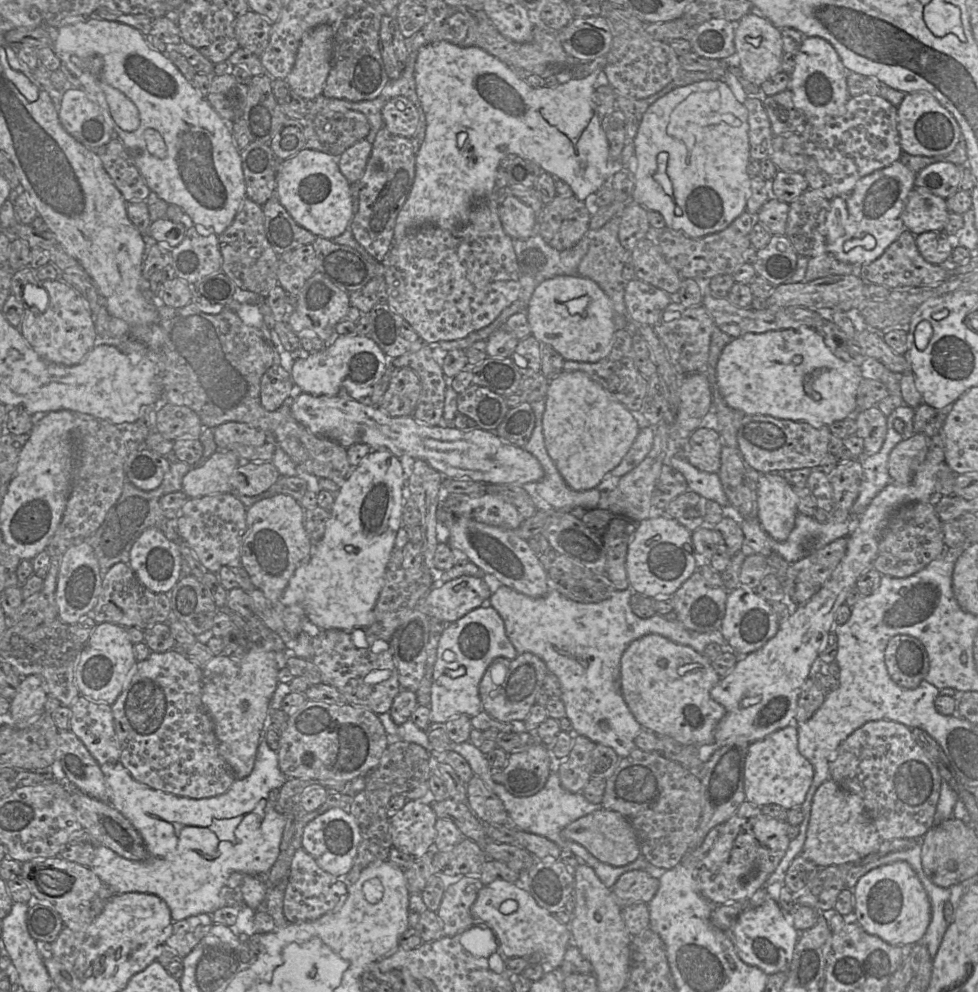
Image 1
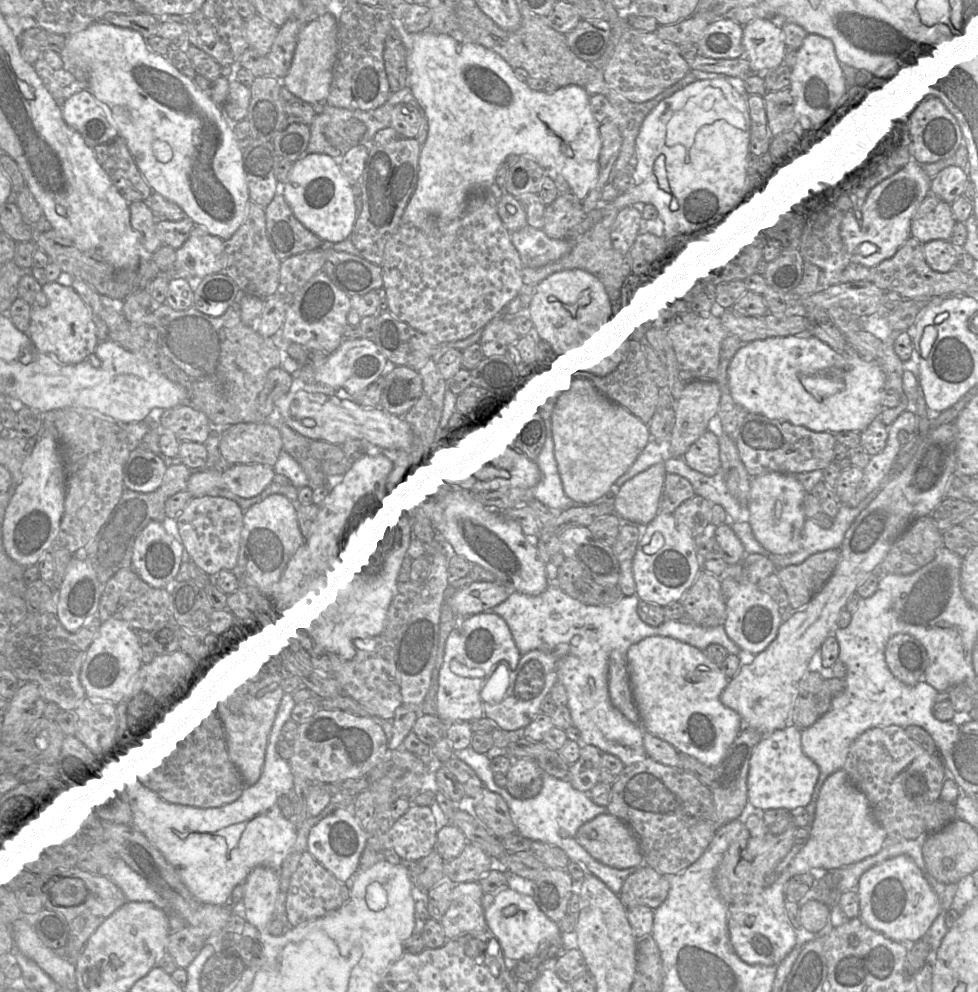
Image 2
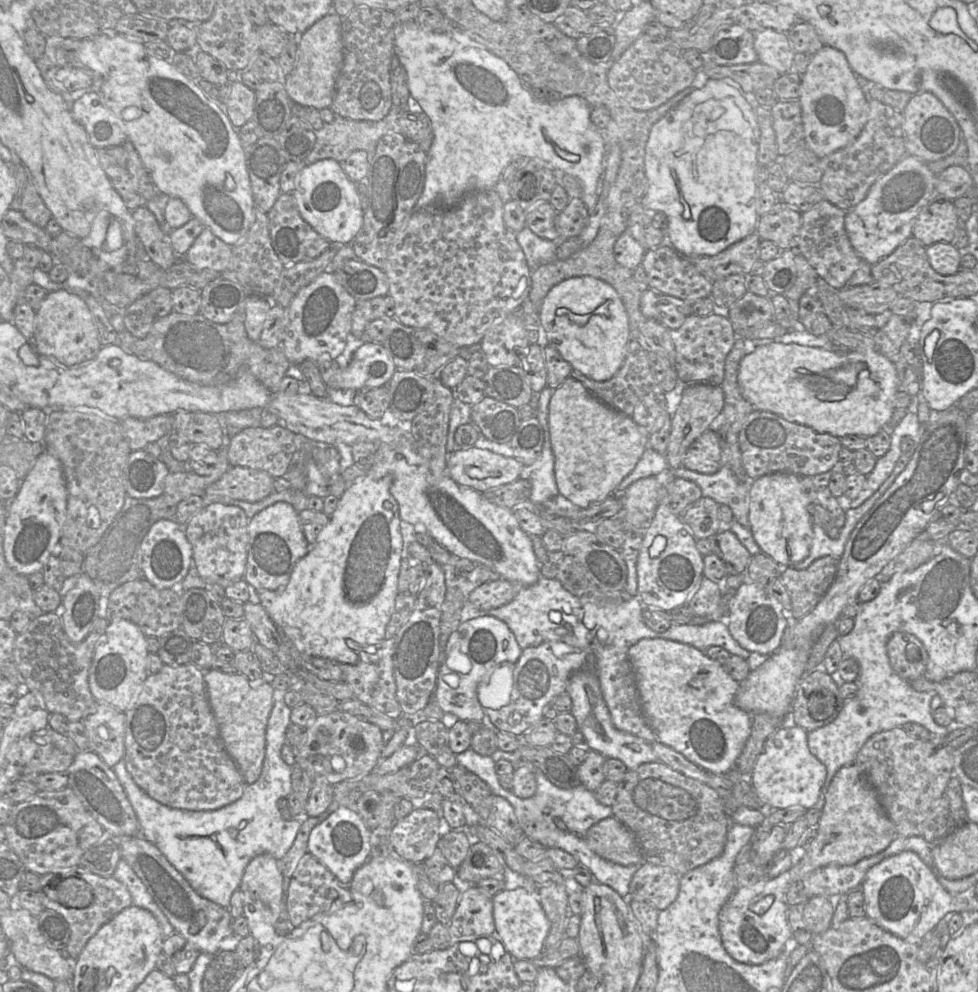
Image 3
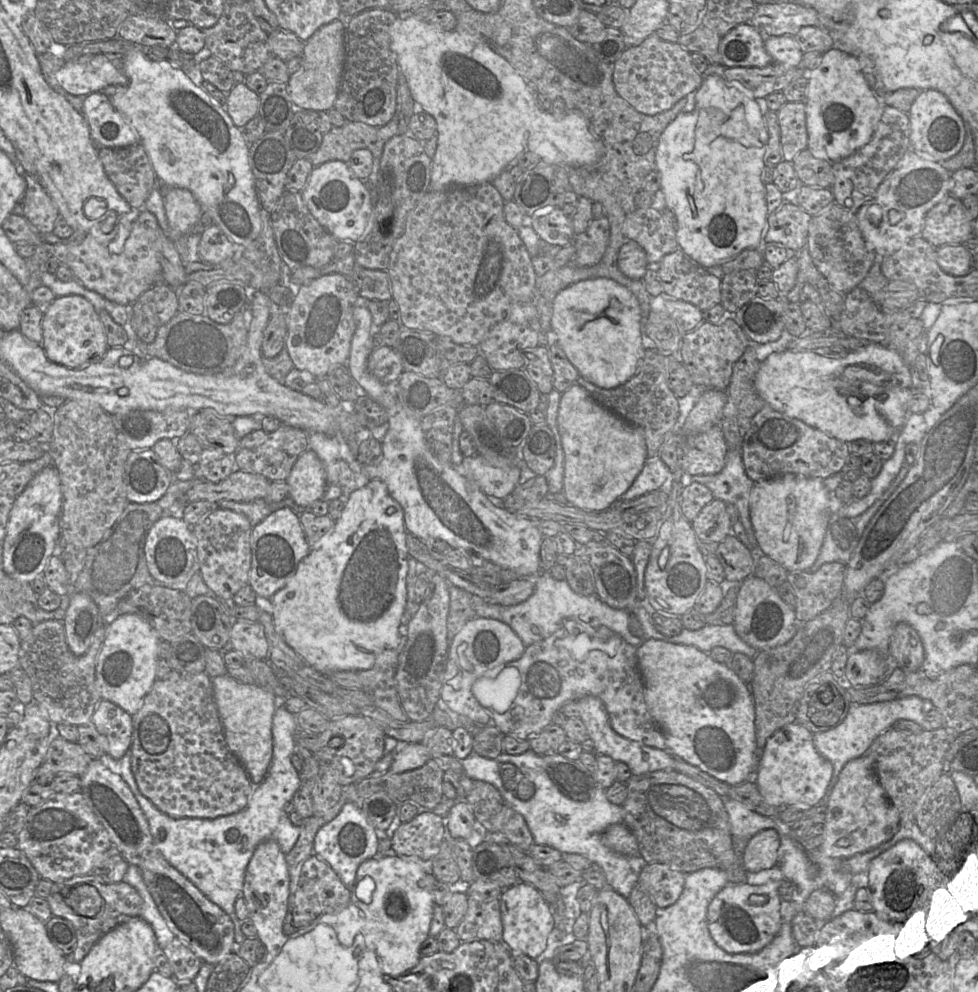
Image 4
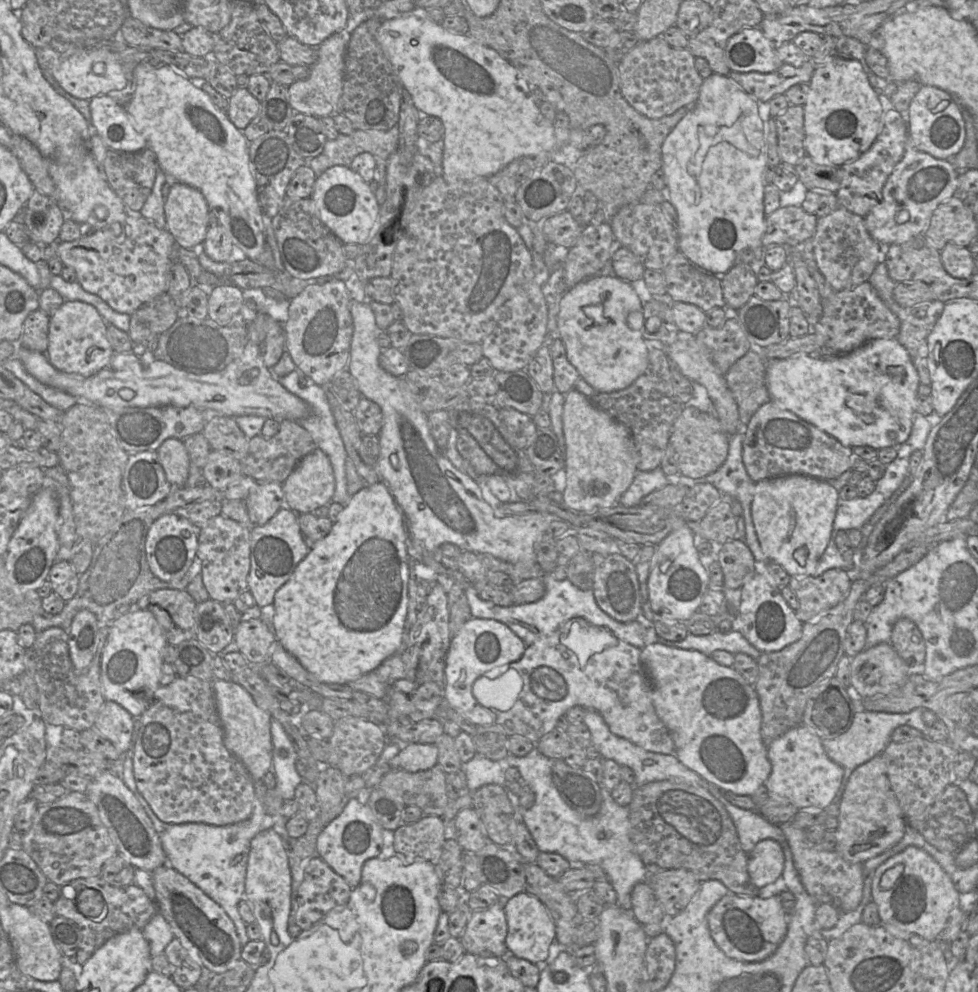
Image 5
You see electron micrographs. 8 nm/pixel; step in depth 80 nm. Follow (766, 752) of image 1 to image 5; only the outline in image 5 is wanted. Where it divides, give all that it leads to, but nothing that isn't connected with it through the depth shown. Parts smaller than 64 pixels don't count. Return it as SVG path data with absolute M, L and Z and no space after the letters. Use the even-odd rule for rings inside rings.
M804 725L796 726L768 747L771 773L764 786L800 809L825 809L834 799L844 775L843 768L826 754L822 739Z

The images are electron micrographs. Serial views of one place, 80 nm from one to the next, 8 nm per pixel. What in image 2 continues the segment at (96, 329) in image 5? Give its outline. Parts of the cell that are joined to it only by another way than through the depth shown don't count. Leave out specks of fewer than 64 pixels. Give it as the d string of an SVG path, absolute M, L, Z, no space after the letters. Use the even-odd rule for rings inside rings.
M47 282L42 291L48 299L45 307L36 302L31 306L30 326L27 335L36 349L63 364L78 364L88 359L99 344L97 330L90 310L72 286Z

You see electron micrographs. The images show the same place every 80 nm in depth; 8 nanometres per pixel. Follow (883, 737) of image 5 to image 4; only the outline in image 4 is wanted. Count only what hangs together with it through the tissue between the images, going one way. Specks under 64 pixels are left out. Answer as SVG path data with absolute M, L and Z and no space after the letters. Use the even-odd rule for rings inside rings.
M906 696L873 704L851 703L845 719L838 726L813 734L815 748L833 766L831 787L836 785L842 768L849 761L866 755L874 740L886 730L894 727L898 721L911 720L922 726L924 730L931 731L933 728L923 712L923 704L924 700L918 696Z

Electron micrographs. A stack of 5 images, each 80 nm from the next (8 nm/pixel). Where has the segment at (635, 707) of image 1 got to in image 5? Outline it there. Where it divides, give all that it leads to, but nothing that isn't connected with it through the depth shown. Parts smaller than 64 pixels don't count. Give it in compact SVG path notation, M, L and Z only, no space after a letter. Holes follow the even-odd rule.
M653 643L641 648L640 660L652 686L652 701L669 730L678 760L724 792L752 796L768 779L772 765L761 736L762 713L758 695L733 667L723 666L697 650Z

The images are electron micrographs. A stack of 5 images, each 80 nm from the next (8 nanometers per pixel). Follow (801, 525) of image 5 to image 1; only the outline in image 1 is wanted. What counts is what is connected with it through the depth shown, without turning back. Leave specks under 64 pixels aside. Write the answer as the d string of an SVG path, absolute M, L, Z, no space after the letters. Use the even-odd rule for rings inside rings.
M761 473L756 494L757 518L762 528L776 541L786 540L798 513L793 486L780 473Z

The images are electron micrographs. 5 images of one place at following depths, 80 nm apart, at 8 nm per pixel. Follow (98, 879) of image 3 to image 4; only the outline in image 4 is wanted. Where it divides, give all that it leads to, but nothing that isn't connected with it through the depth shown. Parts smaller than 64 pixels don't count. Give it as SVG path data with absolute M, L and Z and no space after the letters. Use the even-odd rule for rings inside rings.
M91 873L87 875L73 876L72 878L64 880L60 883L53 882L51 894L46 898L46 900L53 916L65 918L73 924L77 937L73 960L79 964L89 953L92 946L103 935L121 923L127 922L135 917L140 917L143 901L136 889L128 883L123 881L118 883L105 883L104 881L98 880L98 878ZM79 884L87 884L95 887L102 898L101 910L94 917L85 917L74 912L74 910L66 904L64 897L61 894L61 890L64 886L73 887Z

